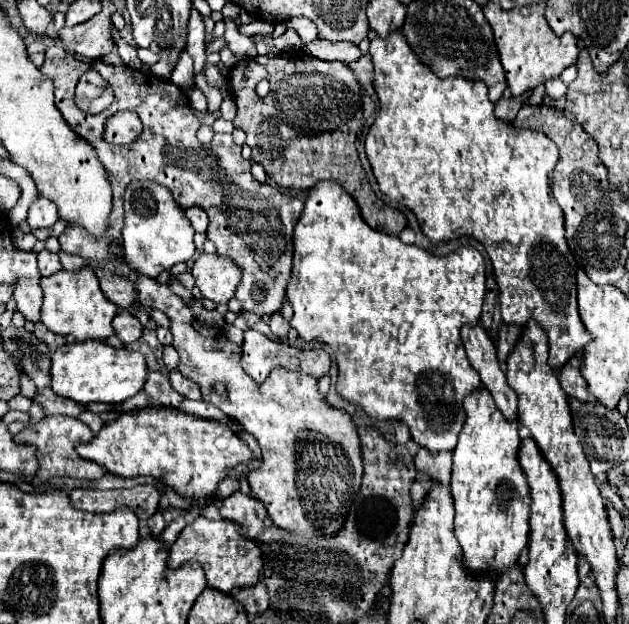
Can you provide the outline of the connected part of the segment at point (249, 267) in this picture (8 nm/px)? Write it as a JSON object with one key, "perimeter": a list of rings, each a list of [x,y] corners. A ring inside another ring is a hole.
{"perimeter":[[[48,47],[48,49],[46,49],[46,59],[44,59],[44,65],[40,67],[40,71],[42,71],[42,73],[44,73],[46,77],[50,77],[50,79],[54,81],[54,95],[56,95],[56,107],[58,107],[58,111],[60,111],[60,113],[64,115],[64,119],[66,119],[66,123],[68,123],[68,125],[72,127],[72,131],[76,131],[76,133],[78,133],[78,135],[80,135],[82,139],[86,139],[88,143],[92,143],[92,145],[96,145],[96,151],[102,151],[102,161],[104,161],[104,165],[106,165],[104,169],[106,169],[106,173],[108,173],[108,181],[110,181],[110,185],[112,185],[112,189],[114,189],[114,201],[112,201],[112,213],[110,213],[110,217],[108,217],[108,225],[106,225],[106,229],[104,229],[104,233],[96,237],[96,235],[92,235],[92,233],[88,233],[88,231],[86,231],[86,229],[84,229],[82,225],[78,225],[78,223],[72,223],[72,225],[68,225],[68,227],[66,227],[66,231],[64,231],[64,233],[62,233],[62,235],[58,237],[58,241],[60,241],[60,245],[62,245],[62,251],[66,251],[66,253],[72,253],[72,255],[80,255],[80,257],[82,257],[82,259],[86,259],[86,261],[100,261],[100,263],[108,263],[108,261],[122,261],[122,257],[124,257],[124,249],[120,249],[120,247],[122,247],[122,215],[124,215],[124,209],[122,209],[122,195],[124,195],[124,189],[126,189],[126,187],[128,187],[128,183],[130,183],[130,181],[134,181],[134,179],[140,179],[140,181],[144,181],[144,179],[150,179],[150,181],[156,181],[156,183],[160,183],[160,185],[164,185],[166,189],[170,189],[170,193],[172,193],[172,197],[174,197],[174,201],[176,201],[176,203],[178,203],[178,205],[180,205],[182,209],[188,209],[188,207],[202,207],[202,209],[204,209],[204,211],[208,213],[208,217],[210,217],[210,225],[208,225],[208,231],[206,231],[206,237],[208,237],[208,239],[210,239],[210,241],[212,241],[212,243],[216,245],[216,253],[218,253],[218,255],[222,255],[222,257],[228,257],[228,259],[232,259],[232,261],[234,261],[234,263],[236,263],[236,265],[240,267],[240,271],[242,271],[242,281],[240,281],[240,285],[236,287],[236,299],[238,299],[238,301],[242,303],[242,307],[244,307],[244,311],[250,311],[250,313],[256,313],[258,317],[264,317],[264,315],[268,315],[268,317],[270,317],[270,315],[274,315],[274,313],[278,313],[278,311],[282,309],[282,305],[284,305],[284,299],[286,299],[286,285],[288,285],[288,281],[290,281],[290,273],[292,273],[292,231],[294,231],[294,227],[296,227],[296,223],[298,223],[298,219],[300,219],[300,215],[302,215],[302,211],[304,211],[304,203],[302,203],[300,199],[296,199],[296,197],[292,199],[292,197],[288,197],[288,195],[284,195],[284,193],[280,193],[278,189],[274,189],[274,187],[270,187],[270,185],[266,185],[266,183],[258,183],[258,181],[256,181],[256,179],[252,177],[252,173],[250,173],[250,161],[246,161],[246,159],[242,157],[242,153],[240,153],[240,147],[238,147],[238,145],[236,145],[236,143],[232,141],[232,135],[216,135],[216,137],[214,137],[214,141],[212,141],[210,145],[206,145],[206,147],[204,147],[204,145],[202,145],[202,143],[200,143],[200,141],[196,139],[196,131],[198,131],[198,127],[200,127],[200,119],[198,119],[198,117],[196,117],[196,115],[192,113],[192,109],[190,109],[190,105],[188,105],[188,99],[186,99],[186,95],[184,95],[184,93],[182,93],[182,89],[180,89],[180,87],[176,87],[174,83],[170,83],[170,81],[166,81],[166,79],[162,81],[160,77],[156,77],[156,75],[154,75],[154,73],[150,73],[150,71],[140,71],[140,69],[130,69],[130,67],[126,67],[126,65],[118,65],[118,67],[116,67],[116,65],[108,65],[108,63],[104,63],[104,61],[86,61],[86,59],[80,59],[80,57],[76,57],[76,55],[72,55],[72,53],[68,53],[68,51],[66,51],[66,49],[62,49],[62,47]],[[90,65],[92,65],[94,69],[98,69],[98,73],[100,73],[100,75],[102,75],[102,77],[104,77],[104,79],[106,79],[106,81],[108,81],[108,83],[112,85],[112,89],[114,89],[114,101],[116,101],[116,103],[113,103],[111,106],[109,106],[109,108],[106,109],[107,111],[102,111],[102,113],[98,113],[98,115],[88,115],[88,113],[84,113],[84,111],[80,111],[80,109],[78,109],[78,105],[76,105],[76,101],[74,101],[74,89],[76,89],[76,83],[78,83],[78,79],[80,79],[80,77],[84,75],[84,71],[86,71],[86,69],[90,69]],[[120,109],[128,109],[128,111],[136,111],[136,113],[140,115],[140,121],[142,121],[142,125],[144,125],[144,129],[142,129],[142,133],[138,135],[138,139],[136,139],[136,141],[134,141],[132,145],[122,145],[122,147],[118,147],[118,145],[116,145],[116,147],[114,147],[114,145],[106,145],[106,143],[102,141],[102,131],[104,131],[104,123],[106,123],[106,119],[108,119],[108,117],[110,117],[117,111],[120,111]]]}

